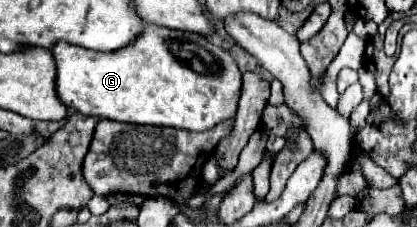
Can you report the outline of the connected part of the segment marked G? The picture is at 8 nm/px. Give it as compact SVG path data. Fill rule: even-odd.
M144 24L144 30L136 36L136 42L130 42L128 46L108 54L84 50L82 46L72 46L66 42L58 42L50 52L56 62L56 94L60 102L72 112L118 122L172 126L196 132L216 126L218 122L230 118L238 108L242 74L234 58L200 34Z

